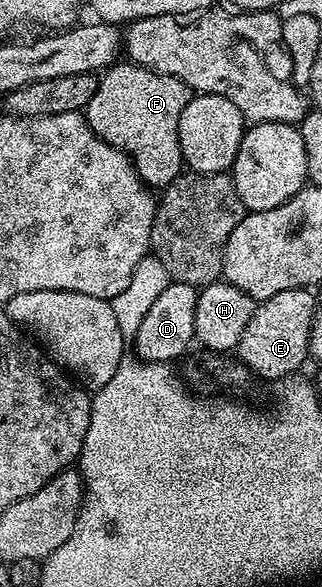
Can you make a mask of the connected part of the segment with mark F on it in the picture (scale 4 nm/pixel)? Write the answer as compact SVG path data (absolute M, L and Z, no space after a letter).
M115 63L98 77L96 95L88 99L84 110L86 122L94 134L104 143L122 149L130 156L134 166L142 174L145 185L161 191L172 184L184 172L184 162L180 151L180 114L188 107L192 96L191 89L180 79L167 73L157 73L133 63Z

